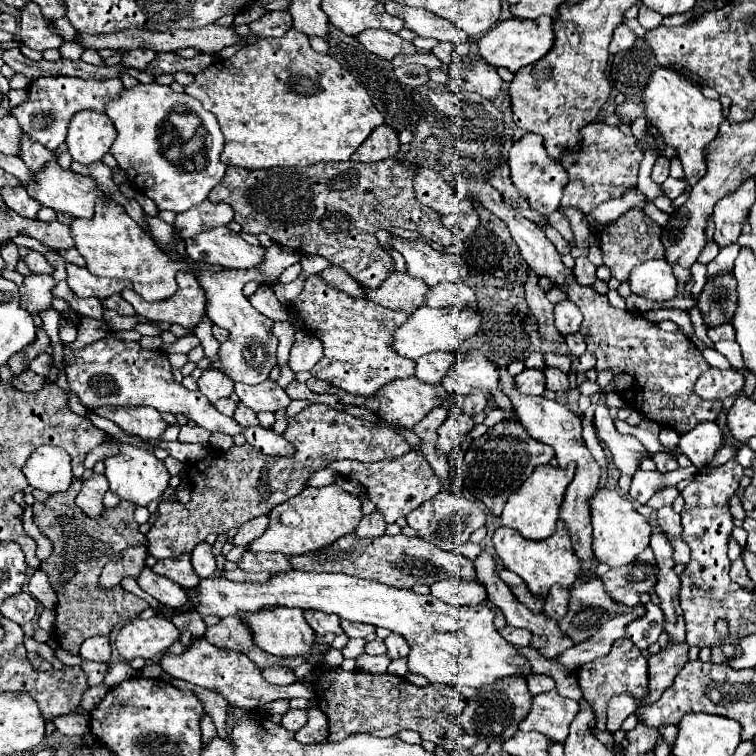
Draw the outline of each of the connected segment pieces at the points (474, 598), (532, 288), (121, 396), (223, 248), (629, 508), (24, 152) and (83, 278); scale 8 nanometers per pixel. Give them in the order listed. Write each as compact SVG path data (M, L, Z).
M443 579L431 585L431 595L449 605L477 605L487 599L485 587L477 579Z
M529 269L529 277L525 283L525 299L533 315L537 317L539 333L549 341L563 339L563 335L557 333L557 327L553 325L553 305L545 297L545 291L539 287L539 275L533 269Z
M107 335L81 349L71 349L69 345L65 345L63 365L71 391L79 395L81 403L87 409L93 409L97 405L111 405L111 407L149 405L155 407L159 413L173 413L173 415L181 413L211 433L213 431L221 431L227 435L245 433L247 443L251 443L255 449L261 449L261 453L265 455L281 455L281 457L293 455L293 445L289 445L275 431L265 427L243 429L241 425L237 425L233 417L225 417L223 413L219 413L205 395L201 395L199 391L189 391L181 383L175 383L167 355L161 351L147 351L137 341L123 341L113 335Z
M213 227L197 233L189 241L185 241L187 255L195 261L207 261L213 265L223 265L227 269L251 269L261 263L261 257L265 255L263 247L249 245L239 233L233 233L229 227Z
M597 489L593 497L589 497L589 511L591 511L591 525L593 525L593 553L599 563L609 567L621 567L635 561L637 553L649 545L651 527L643 515L633 509L633 503L613 491L613 489Z
M25 133L21 135L21 145L19 145L19 157L25 161L25 165L29 169L41 169L41 165L49 163L49 161L55 161L55 155L53 151L45 149L41 143L29 139Z
M73 263L67 265L67 285L73 289L77 297L97 297L97 299L105 299L113 293L121 293L123 289L133 289L131 281L127 279L95 277L87 271L87 267L79 267Z

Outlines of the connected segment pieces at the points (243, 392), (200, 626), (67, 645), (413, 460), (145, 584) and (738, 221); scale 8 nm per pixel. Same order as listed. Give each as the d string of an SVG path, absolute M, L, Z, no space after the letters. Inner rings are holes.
M265 381L259 385L235 383L235 393L253 411L277 411L279 407L287 407L291 403L289 395L275 383Z
M199 613L177 615L177 617L171 619L171 623L179 629L179 633L181 633L179 641L185 643L185 645L191 639L195 639L195 637L203 637L205 635L205 629L207 629L207 625L205 625L205 621L203 621L203 617Z
M75 479L71 489L65 493L51 495L47 503L33 505L33 519L39 531L53 541L53 553L49 559L41 561L41 567L47 577L51 589L57 593L57 607L55 607L55 639L61 649L79 655L79 647L85 639L93 635L109 635L117 623L127 623L139 617L141 611L149 607L149 603L125 589L117 587L117 591L101 591L99 575L105 563L113 553L133 545L145 545L145 535L139 531L137 521L133 519L135 507L131 501L121 501L117 507L107 509L101 517L91 519L87 517L77 505L75 495L79 493L81 479ZM67 567L75 567L77 573L71 579L71 585L61 583L61 571Z
M415 449L403 457L391 461L377 461L369 465L361 465L359 461L337 461L337 465L333 465L331 469L335 469L345 479L359 481L365 487L369 499L381 509L387 523L397 521L401 515L407 515L409 511L417 509L423 501L431 499L441 491L439 477L433 473L425 457Z
M145 567L139 577L137 577L139 587L149 593L151 597L155 597L157 601L171 605L171 607L179 607L185 605L185 589L181 589L181 585L177 585L175 581L169 581L157 573L153 573L149 567Z
M751 179L751 181L745 181L737 189L737 193L731 193L729 197L721 199L715 205L715 211L713 211L713 223L715 223L713 241L721 249L737 241L753 203L755 203L755 181Z

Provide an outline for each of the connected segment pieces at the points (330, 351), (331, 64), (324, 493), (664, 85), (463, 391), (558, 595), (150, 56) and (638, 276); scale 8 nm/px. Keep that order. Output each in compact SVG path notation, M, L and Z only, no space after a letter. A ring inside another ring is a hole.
M319 273L309 275L303 283L303 291L291 303L297 317L303 319L309 333L323 343L323 359L311 369L311 375L323 379L353 395L373 395L377 389L393 379L413 375L413 359L401 357L393 351L391 341L395 329L399 329L409 313L385 309L363 297L351 297L331 285L325 285ZM317 299L321 299L317 303Z
M289 29L281 39L259 39L233 57L209 65L195 75L195 83L187 85L185 91L217 117L225 135L221 161L245 169L307 167L319 161L347 161L371 131L383 125L383 115L375 109L367 89L333 57L313 51L309 37L297 29Z
M329 485L329 487L307 487L303 493L297 497L277 505L269 513L269 527L267 531L257 537L249 549L251 551L273 551L273 553L283 553L287 557L291 555L301 555L319 547L325 547L333 543L337 537L343 537L345 533L353 533L357 523L361 521L361 501L359 497L343 491L339 485Z
M659 67L653 73L647 89L643 91L643 105L647 107L647 119L657 125L667 143L677 147L677 157L683 163L685 179L689 181L689 185L695 185L707 171L705 149L719 135L719 127L723 123L721 103L703 97L699 87L679 73Z
M477 349L459 351L457 361L449 367L441 385L449 395L467 395L471 389L483 387L495 395L495 401L503 409L511 409L511 401L499 391L499 373L495 365Z
M553 585L545 599L545 615L553 617L555 621L561 619L565 615L567 603L569 603L569 589L561 585Z
M133 49L133 51L125 51L123 53L123 59L121 59L121 65L127 67L127 69L147 69L147 65L155 59L157 53L153 53L151 49Z
M645 261L637 265L627 279L631 291L645 299L667 301L677 293L677 279L665 261Z

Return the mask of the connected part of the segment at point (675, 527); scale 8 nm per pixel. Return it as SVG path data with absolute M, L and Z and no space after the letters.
M671 505L657 511L657 523L669 537L681 537L681 517L673 511Z

